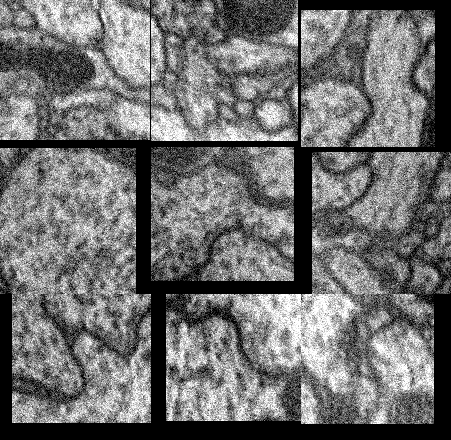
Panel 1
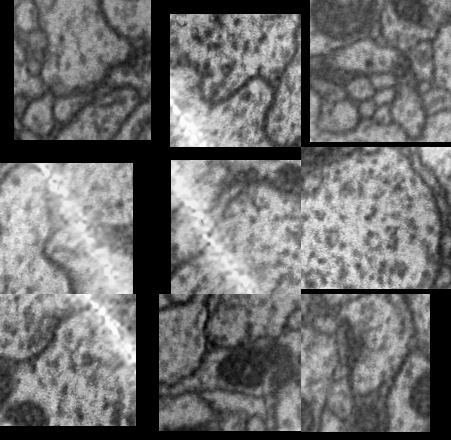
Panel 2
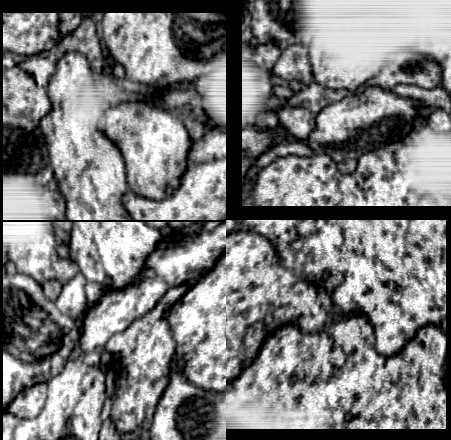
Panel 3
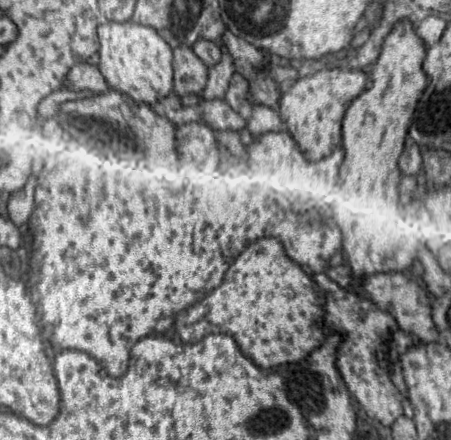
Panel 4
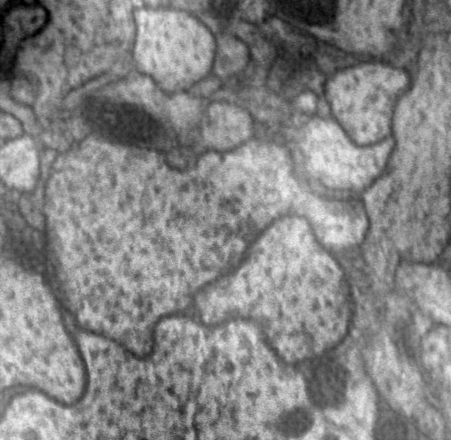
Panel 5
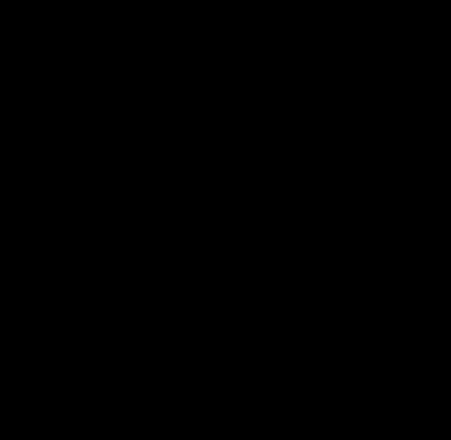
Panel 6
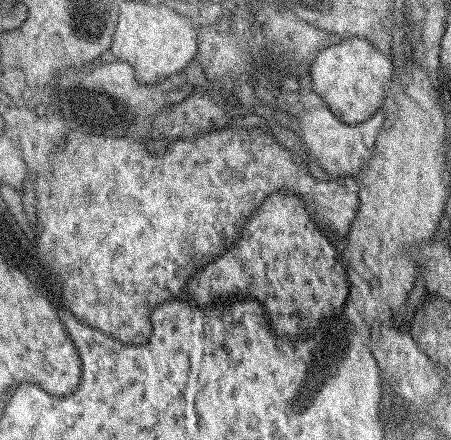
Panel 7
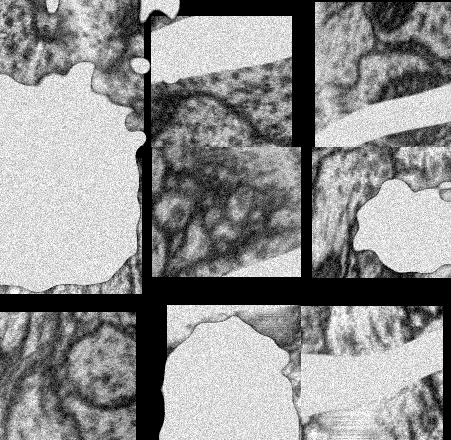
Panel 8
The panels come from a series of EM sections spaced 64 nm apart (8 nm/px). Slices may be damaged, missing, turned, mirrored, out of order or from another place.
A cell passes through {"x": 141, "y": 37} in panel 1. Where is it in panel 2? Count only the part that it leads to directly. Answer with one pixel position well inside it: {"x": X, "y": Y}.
{"x": 167, "y": 344}

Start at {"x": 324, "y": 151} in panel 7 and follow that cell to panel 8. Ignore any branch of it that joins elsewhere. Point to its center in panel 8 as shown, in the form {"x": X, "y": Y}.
{"x": 125, "y": 432}

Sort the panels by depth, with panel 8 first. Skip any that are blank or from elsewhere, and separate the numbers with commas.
8, 7, 5, 4, 3, 2, 1

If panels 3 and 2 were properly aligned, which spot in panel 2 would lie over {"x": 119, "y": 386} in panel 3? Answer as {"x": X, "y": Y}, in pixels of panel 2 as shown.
{"x": 351, "y": 353}

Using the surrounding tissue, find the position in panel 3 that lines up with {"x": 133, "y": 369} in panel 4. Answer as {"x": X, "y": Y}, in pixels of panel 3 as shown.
{"x": 369, "y": 349}

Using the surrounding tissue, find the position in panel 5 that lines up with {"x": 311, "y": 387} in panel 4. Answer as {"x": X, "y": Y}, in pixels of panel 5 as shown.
{"x": 331, "y": 386}

